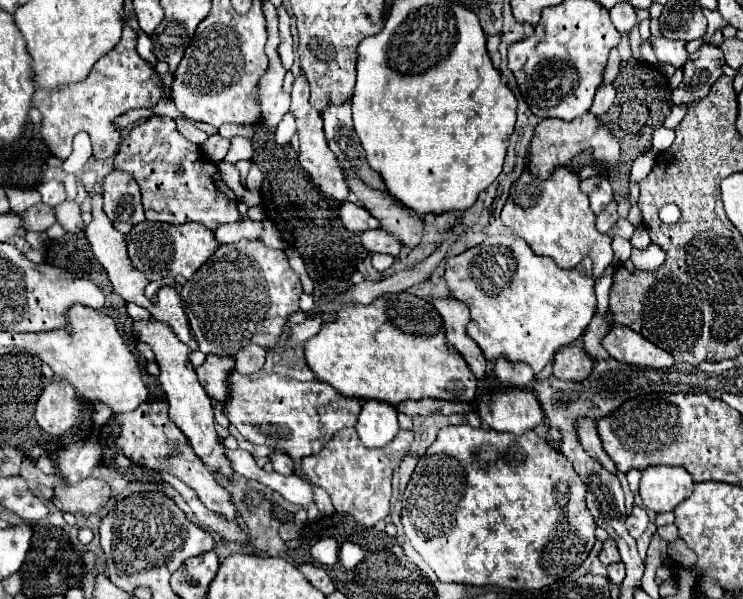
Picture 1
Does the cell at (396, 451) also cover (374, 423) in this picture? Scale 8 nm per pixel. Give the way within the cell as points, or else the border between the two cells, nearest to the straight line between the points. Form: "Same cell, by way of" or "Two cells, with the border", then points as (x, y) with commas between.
Two cells, with the border (355, 428), (360, 441), (369, 448), (385, 447), (394, 440), (394, 437), (397, 437), (399, 429)

